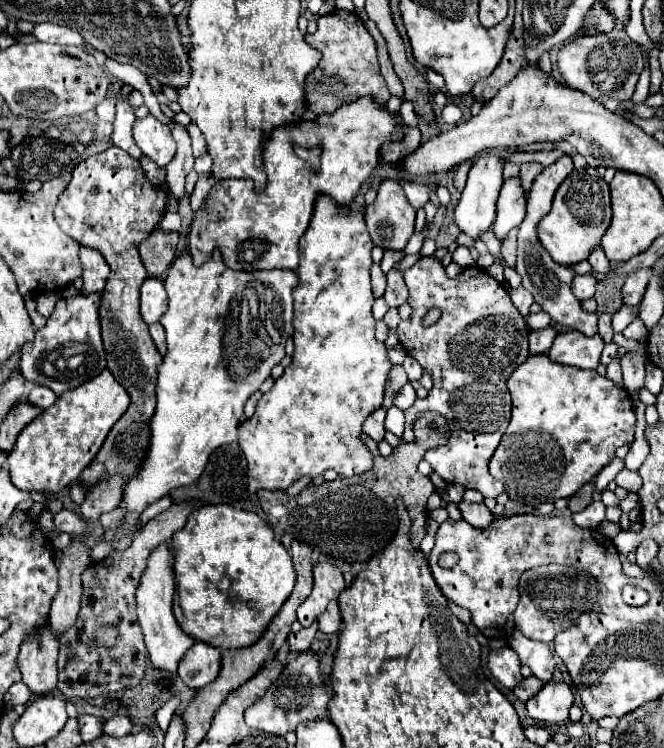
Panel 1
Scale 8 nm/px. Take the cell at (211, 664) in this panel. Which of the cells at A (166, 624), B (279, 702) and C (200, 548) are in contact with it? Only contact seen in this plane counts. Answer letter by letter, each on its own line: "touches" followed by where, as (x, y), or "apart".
A: touches (184, 655)
B: apart
C: touches (209, 644)

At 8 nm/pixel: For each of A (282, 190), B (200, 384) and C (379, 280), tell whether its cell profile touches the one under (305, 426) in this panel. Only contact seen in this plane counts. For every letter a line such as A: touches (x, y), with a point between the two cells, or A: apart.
A: touches (310, 220)
B: touches (293, 301)
C: touches (371, 281)

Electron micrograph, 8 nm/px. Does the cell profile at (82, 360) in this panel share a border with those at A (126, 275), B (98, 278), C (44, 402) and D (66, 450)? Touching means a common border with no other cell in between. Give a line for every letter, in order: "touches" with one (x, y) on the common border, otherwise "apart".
A: touches (100, 330)
B: touches (88, 294)
C: touches (47, 387)
D: touches (81, 383)

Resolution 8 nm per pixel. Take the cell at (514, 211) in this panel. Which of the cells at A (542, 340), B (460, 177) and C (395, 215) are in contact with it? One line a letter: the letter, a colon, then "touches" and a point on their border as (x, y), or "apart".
A: apart
B: apart
C: apart

